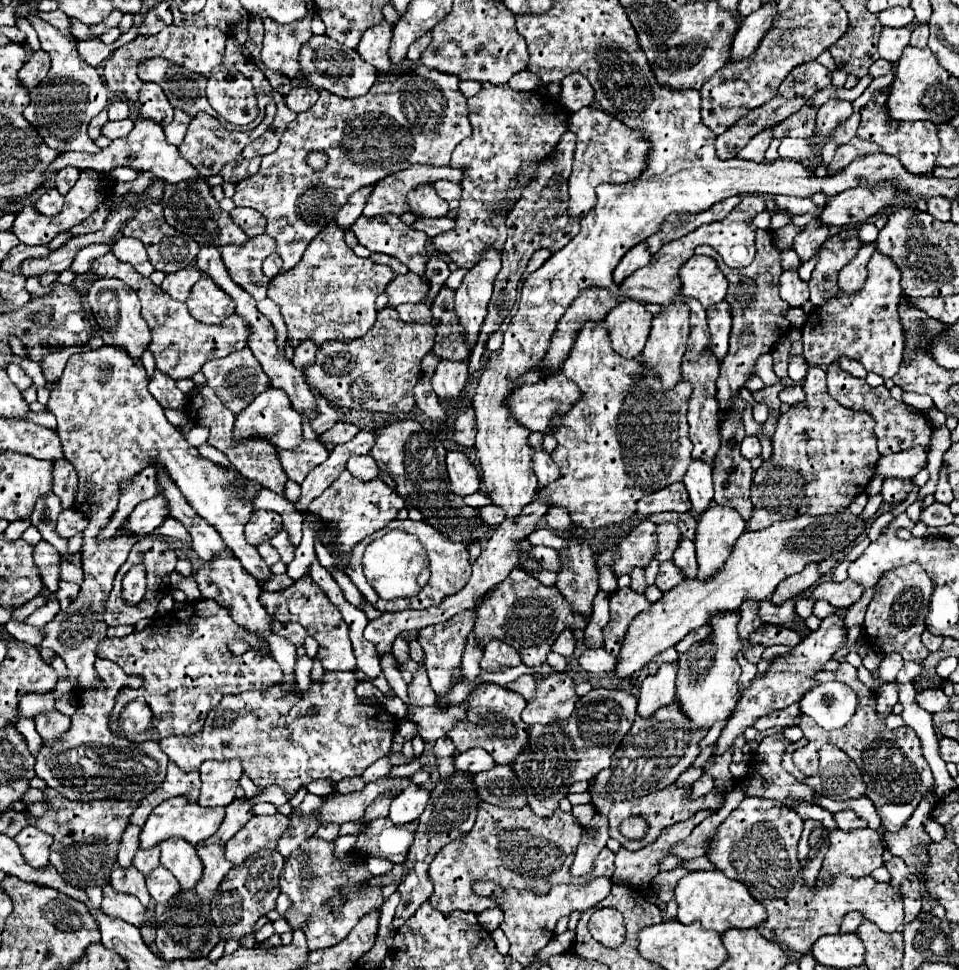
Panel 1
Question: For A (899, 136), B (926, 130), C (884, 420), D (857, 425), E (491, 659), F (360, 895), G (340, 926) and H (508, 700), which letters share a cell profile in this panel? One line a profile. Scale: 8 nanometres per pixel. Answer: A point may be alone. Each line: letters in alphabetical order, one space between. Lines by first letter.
A B
C
D
E
F G
H

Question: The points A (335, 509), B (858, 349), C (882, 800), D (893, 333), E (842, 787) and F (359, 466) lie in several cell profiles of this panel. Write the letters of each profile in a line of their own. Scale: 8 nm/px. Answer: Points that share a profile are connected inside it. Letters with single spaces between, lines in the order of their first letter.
A
B D
C
E
F

